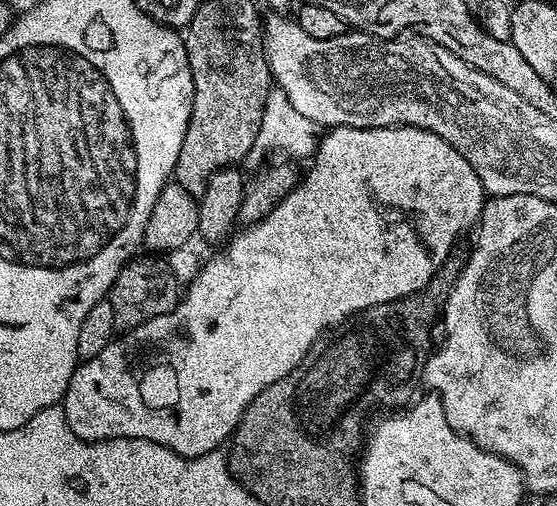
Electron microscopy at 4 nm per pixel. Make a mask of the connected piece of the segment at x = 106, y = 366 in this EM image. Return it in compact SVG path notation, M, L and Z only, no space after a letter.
M332 127L320 138L318 147L315 150L313 158L310 160L311 168L296 183L294 189L284 199L277 204L276 207L268 213L261 221L244 226L244 231L236 230L234 234L226 240L224 249L220 255L215 255L211 260L204 262L200 266L197 277L192 283L186 284L185 294L180 298L179 303L169 313L165 313L161 317L153 317L149 321L145 321L140 327L132 327L124 330L118 337L112 339L109 345L105 345L105 349L101 349L101 353L97 353L97 357L92 359L84 359L76 366L73 377L69 381L67 391L64 393L61 400L63 415L67 418L69 429L78 439L84 439L86 443L99 443L102 439L148 439L154 443L160 443L168 447L170 451L176 451L179 455L184 455L186 459L195 459L199 455L208 455L211 451L220 450L230 440L235 433L235 428L243 419L243 414L247 411L247 406L258 397L262 391L269 389L269 385L273 385L277 381L284 379L289 372L298 367L299 362L309 353L309 349L319 340L319 336L338 327L339 324L347 322L352 315L358 315L360 311L369 309L373 305L381 305L382 303L392 303L398 299L407 299L411 295L416 295L419 291L431 284L431 279L441 268L445 260L452 258L455 247L455 242L466 233L467 230L474 228L478 224L480 215L483 214L483 204L485 202L485 192L481 181L477 177L477 173L469 165L469 161L465 161L465 157L461 157L461 153L457 153L457 149L453 149L453 145L446 143L441 137L437 137L437 133L429 133L420 127Z

